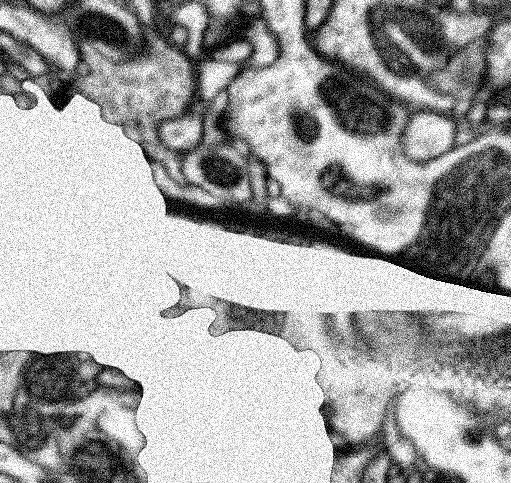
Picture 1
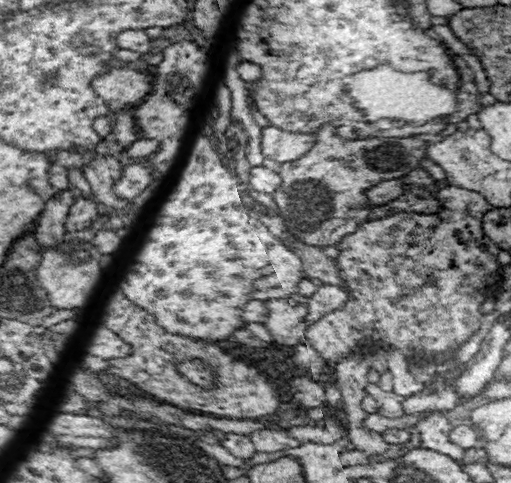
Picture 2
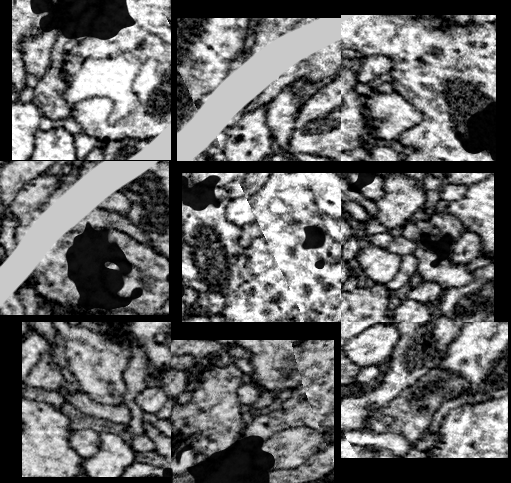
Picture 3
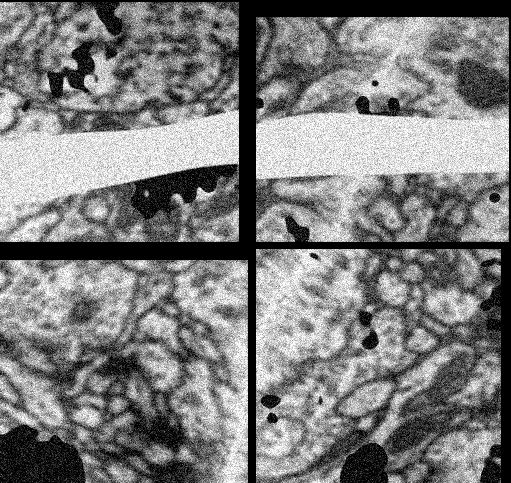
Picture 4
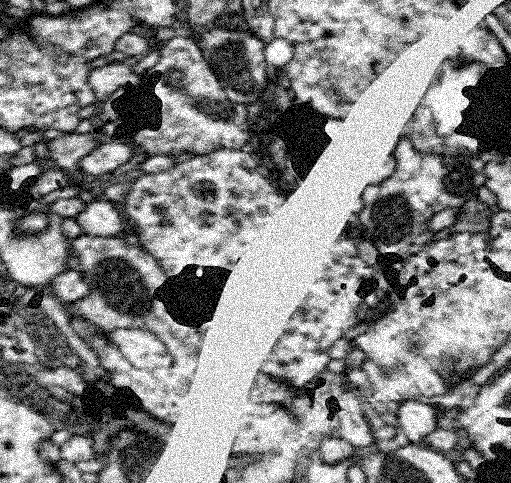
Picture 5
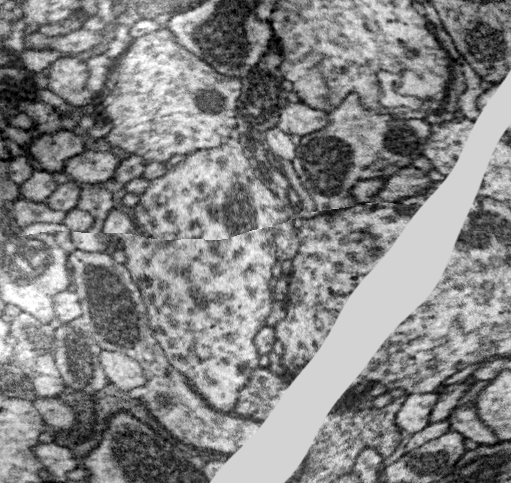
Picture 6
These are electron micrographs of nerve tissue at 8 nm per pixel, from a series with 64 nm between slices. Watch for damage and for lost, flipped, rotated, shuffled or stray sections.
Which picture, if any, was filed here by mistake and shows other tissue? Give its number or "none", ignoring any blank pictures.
1

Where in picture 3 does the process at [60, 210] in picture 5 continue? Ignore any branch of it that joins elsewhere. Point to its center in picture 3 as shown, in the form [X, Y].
[404, 247]

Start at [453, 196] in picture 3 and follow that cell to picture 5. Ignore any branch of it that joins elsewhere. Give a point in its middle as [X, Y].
[23, 157]

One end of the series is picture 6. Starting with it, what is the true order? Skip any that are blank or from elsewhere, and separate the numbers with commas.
6, 5, 2, 4, 3

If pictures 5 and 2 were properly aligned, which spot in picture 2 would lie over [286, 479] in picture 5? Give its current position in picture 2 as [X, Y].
[284, 449]

